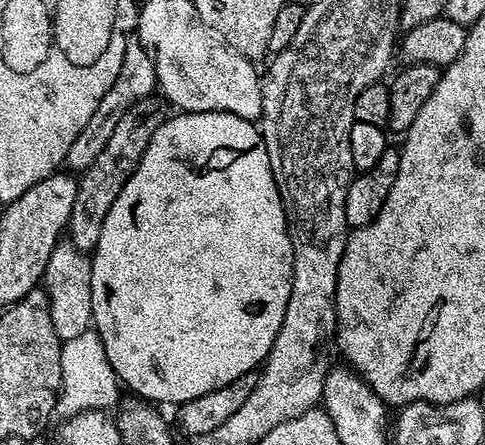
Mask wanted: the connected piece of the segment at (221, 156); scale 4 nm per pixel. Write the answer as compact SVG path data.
M178 112L176 115L166 116L159 131L151 135L151 143L147 143L147 151L143 151L139 167L135 167L131 179L127 179L123 191L119 191L119 199L111 203L111 211L107 211L107 219L103 219L99 243L91 250L91 260L92 328L101 337L103 351L107 351L107 363L111 363L118 382L124 388L126 385L130 394L150 403L180 407L191 399L199 399L199 395L207 395L207 391L215 391L219 387L227 387L227 383L235 383L239 375L254 372L271 351L275 335L279 335L279 327L283 323L283 315L287 315L287 299L291 299L293 286L291 235L260 128L252 121L230 113Z

